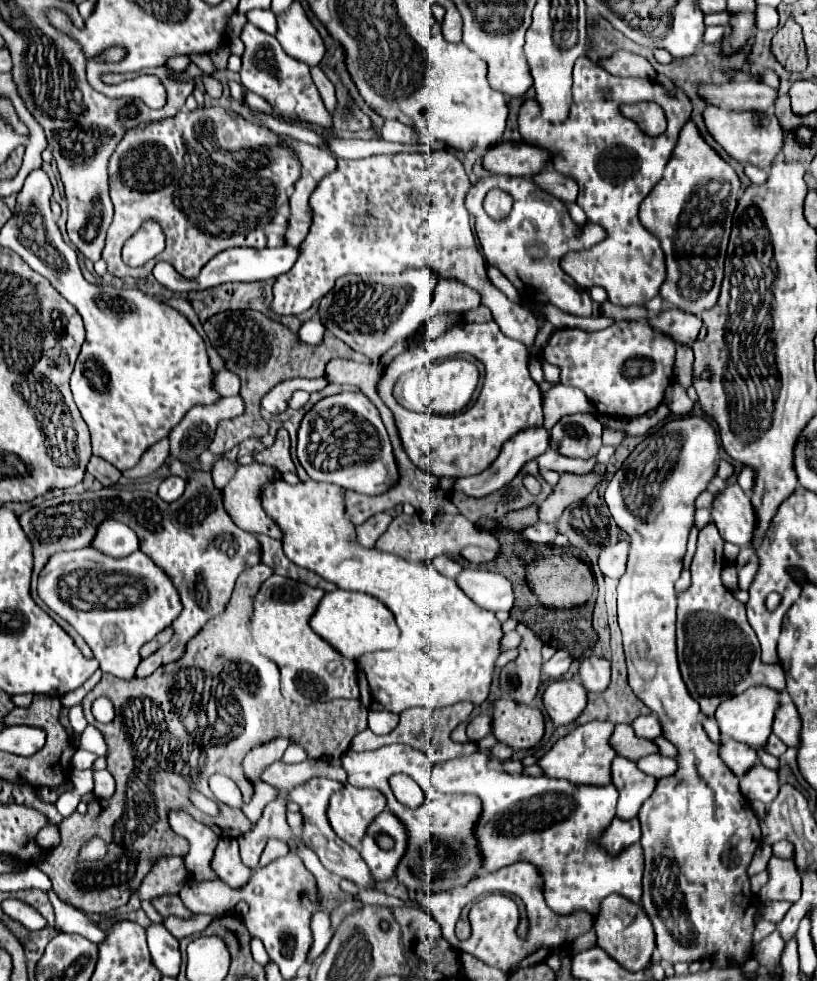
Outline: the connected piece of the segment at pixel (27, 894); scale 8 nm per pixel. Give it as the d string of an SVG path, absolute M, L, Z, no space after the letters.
M31 889L31 891L19 891L19 893L3 893L1 891L1 895L9 895L9 899L19 899L23 903L31 905L33 909L37 909L47 919L47 925L51 925L51 927L55 925L53 907L51 907L51 901L49 901L49 897L47 897L45 891L35 891L35 889Z

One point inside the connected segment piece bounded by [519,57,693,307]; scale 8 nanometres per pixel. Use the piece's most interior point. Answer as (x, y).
(616, 165)

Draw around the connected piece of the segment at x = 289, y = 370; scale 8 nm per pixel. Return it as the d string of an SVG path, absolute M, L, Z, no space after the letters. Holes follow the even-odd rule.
M229 311L211 317L203 323L207 339L225 359L229 371L237 373L241 379L241 397L245 401L245 413L231 421L221 421L215 433L215 439L209 447L213 455L225 455L235 445L239 445L247 437L263 437L269 431L267 421L261 417L261 397L271 391L279 381L293 379L293 377L323 377L325 365L335 359L355 359L365 361L363 355L349 349L341 339L333 333L327 333L321 345L305 345L295 339L295 335L277 321L271 321L267 315L259 311ZM255 361L255 363L247 363Z

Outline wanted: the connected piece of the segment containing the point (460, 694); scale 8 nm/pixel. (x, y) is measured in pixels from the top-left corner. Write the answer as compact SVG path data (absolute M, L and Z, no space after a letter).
M273 481L263 489L261 499L265 503L265 511L283 529L283 551L293 563L315 571L323 579L337 583L337 587L341 589L369 593L393 611L401 629L399 645L393 647L387 655L365 653L355 661L361 703L367 709L401 713L403 709L417 705L427 709L441 709L461 701L471 701L475 707L479 707L489 697L489 689L495 679L495 661L501 655L501 639L505 635L501 629L501 621L495 617L493 611L475 605L453 579L443 577L437 569L425 563L409 563L397 555L361 547L357 543L353 523L349 523L349 519L345 517L343 489L337 485L301 481L293 487L285 481Z

